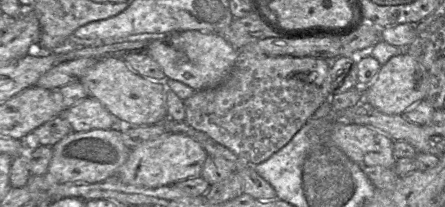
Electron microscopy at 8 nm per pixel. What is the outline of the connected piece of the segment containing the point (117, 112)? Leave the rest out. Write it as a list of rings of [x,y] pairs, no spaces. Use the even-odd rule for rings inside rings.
[[[105,57],[82,76],[80,81],[89,97],[97,99],[124,126],[150,126],[168,118],[166,106],[166,79],[154,81],[134,72],[123,57]]]

